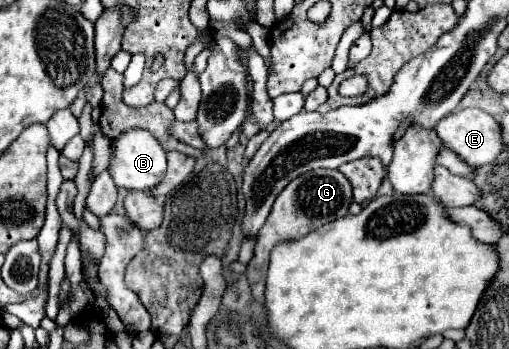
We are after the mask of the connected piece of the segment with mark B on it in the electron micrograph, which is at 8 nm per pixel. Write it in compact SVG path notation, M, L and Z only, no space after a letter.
M129 129L121 133L113 143L115 143L115 151L111 155L109 175L113 177L117 187L149 191L153 185L161 181L161 177L165 175L165 165L167 165L165 151L151 133L145 133L145 129Z

